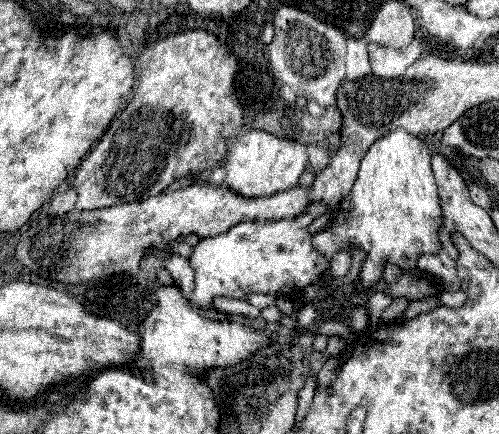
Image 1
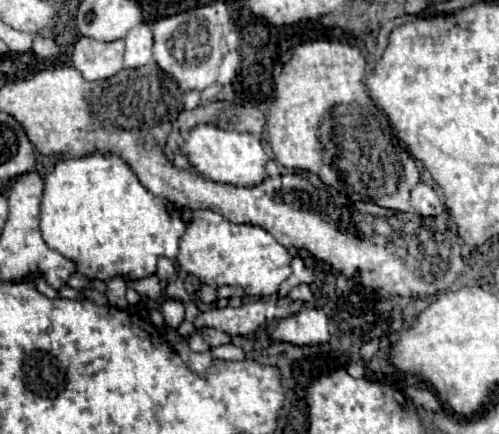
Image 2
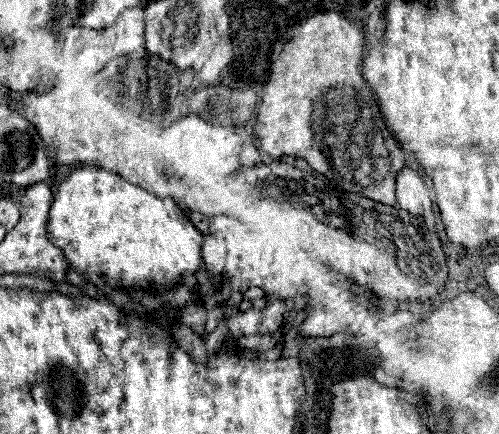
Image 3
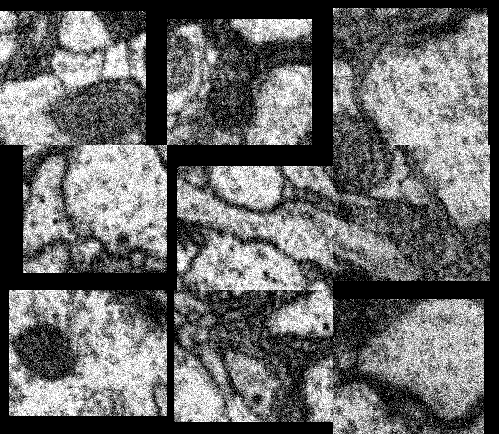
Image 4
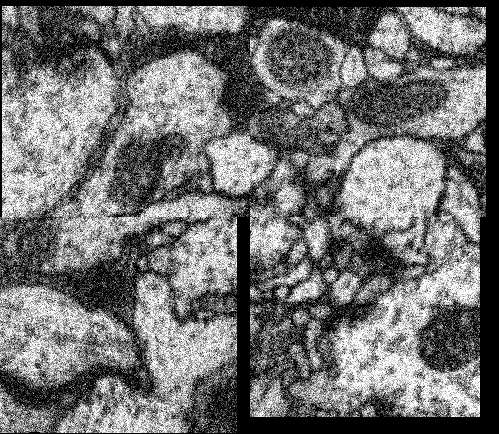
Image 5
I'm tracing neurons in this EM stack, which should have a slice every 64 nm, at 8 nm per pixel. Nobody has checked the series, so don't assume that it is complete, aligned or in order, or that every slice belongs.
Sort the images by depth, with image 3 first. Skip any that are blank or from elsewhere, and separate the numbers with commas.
3, 2, 4, 1, 5

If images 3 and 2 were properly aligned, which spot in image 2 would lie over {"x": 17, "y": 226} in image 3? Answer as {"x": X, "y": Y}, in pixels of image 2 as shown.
{"x": 11, "y": 228}

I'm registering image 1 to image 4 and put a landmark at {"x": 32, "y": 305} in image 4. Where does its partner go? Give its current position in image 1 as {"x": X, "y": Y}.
{"x": 490, "y": 330}

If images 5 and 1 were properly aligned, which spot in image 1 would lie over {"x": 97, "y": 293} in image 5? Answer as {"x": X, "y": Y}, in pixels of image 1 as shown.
{"x": 109, "y": 295}

